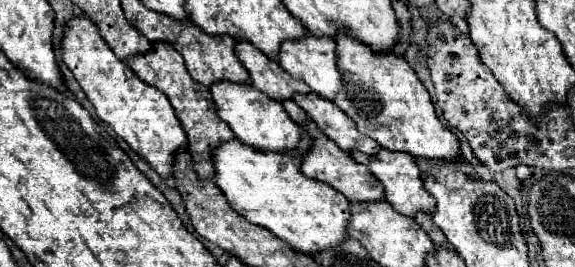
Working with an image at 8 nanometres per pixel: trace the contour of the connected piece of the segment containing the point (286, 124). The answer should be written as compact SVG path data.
M224 81L224 85L212 85L210 89L212 99L216 103L216 111L220 115L222 121L228 123L228 127L234 131L234 135L256 149L262 151L292 151L298 147L300 143L300 125L294 123L284 107L278 101L272 101L270 97L266 97L264 93L260 93L256 87L252 85L228 85L228 81Z

